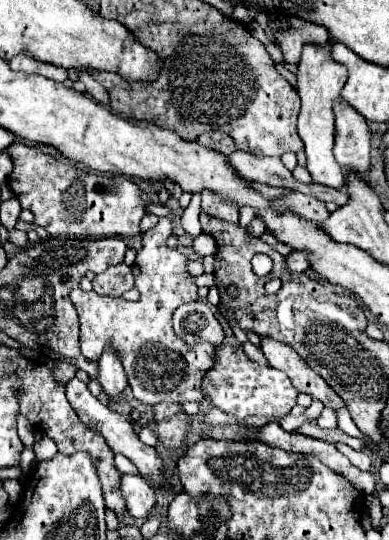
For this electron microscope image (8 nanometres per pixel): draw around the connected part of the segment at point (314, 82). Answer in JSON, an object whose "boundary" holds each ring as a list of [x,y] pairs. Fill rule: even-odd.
{"boundary":[[[330,38],[326,46],[314,46],[306,44],[302,50],[298,64],[297,93],[301,100],[300,116],[298,116],[298,134],[304,140],[306,156],[308,156],[308,172],[314,182],[330,186],[330,188],[342,188],[346,184],[346,176],[338,162],[332,156],[334,146],[334,100],[340,96],[342,86],[346,82],[346,66],[336,62],[330,56],[330,50],[334,46],[334,40]]]}

